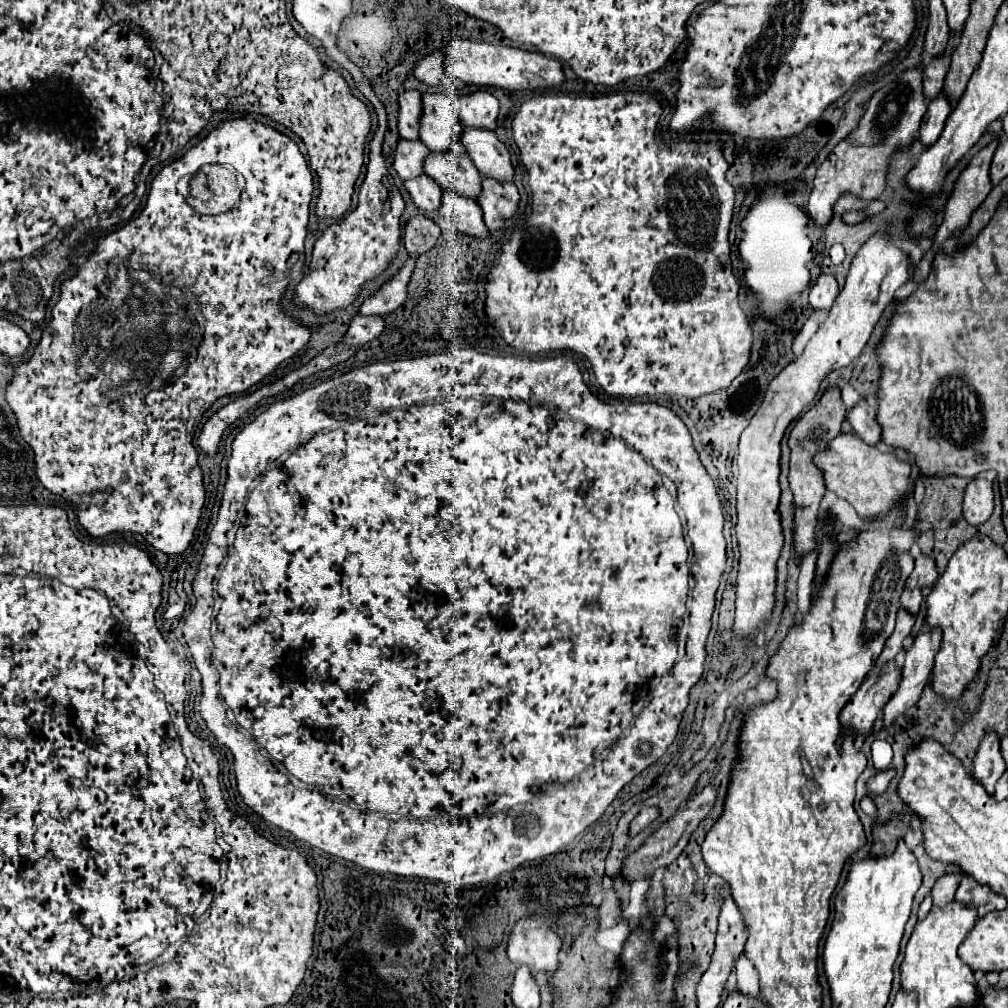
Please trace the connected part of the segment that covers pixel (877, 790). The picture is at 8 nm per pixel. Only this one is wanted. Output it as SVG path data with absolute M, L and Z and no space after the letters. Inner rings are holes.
M885 769L885 771L877 771L869 781L867 781L867 791L871 795L881 795L887 791L889 787L889 781L893 779L895 775L895 769Z

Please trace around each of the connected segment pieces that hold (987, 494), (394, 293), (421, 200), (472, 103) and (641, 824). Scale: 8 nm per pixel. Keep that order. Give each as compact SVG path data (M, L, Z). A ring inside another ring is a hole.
M975 477L965 489L963 517L967 519L969 525L975 525L975 527L983 525L991 517L993 505L995 505L993 483L983 477Z
M411 257L405 267L393 277L393 281L389 281L387 285L383 285L383 289L379 293L375 293L373 297L365 299L359 313L361 315L379 315L379 317L387 317L391 315L397 307L401 307L405 303L405 297L407 297L407 281L413 273L413 265L415 265L415 259Z
M419 177L405 181L405 189L409 191L413 203L419 207L421 213L439 213L441 211L441 197L443 189L431 177Z
M485 89L473 91L467 95L459 95L461 101L461 125L477 127L477 129L497 129L499 101Z
M643 807L641 811L639 811L639 815L631 821L631 827L629 827L629 835L631 837L635 837L635 835L639 835L651 821L655 821L657 817L659 817L659 807Z

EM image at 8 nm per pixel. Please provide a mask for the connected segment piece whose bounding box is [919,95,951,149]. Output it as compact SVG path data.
M939 95L937 99L933 99L929 103L927 113L921 121L921 131L919 131L919 141L923 143L925 149L929 149L929 145L933 145L937 141L937 137L941 135L949 113L951 113L951 105L947 103L947 99L943 95Z

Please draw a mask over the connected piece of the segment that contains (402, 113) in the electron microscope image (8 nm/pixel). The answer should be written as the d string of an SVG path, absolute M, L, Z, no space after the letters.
M405 91L399 95L399 133L407 141L419 141L421 93Z

